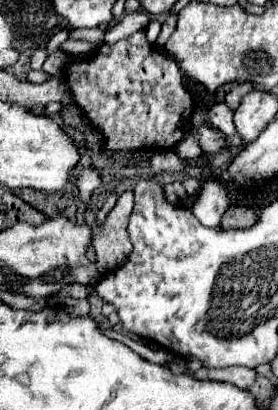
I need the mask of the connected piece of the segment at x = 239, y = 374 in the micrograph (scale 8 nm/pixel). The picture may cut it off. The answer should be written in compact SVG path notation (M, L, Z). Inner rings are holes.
M201 367L195 377L199 381L223 381L223 383L233 383L235 387L243 391L251 391L255 383L255 369L247 367L225 367L225 369L205 369Z

